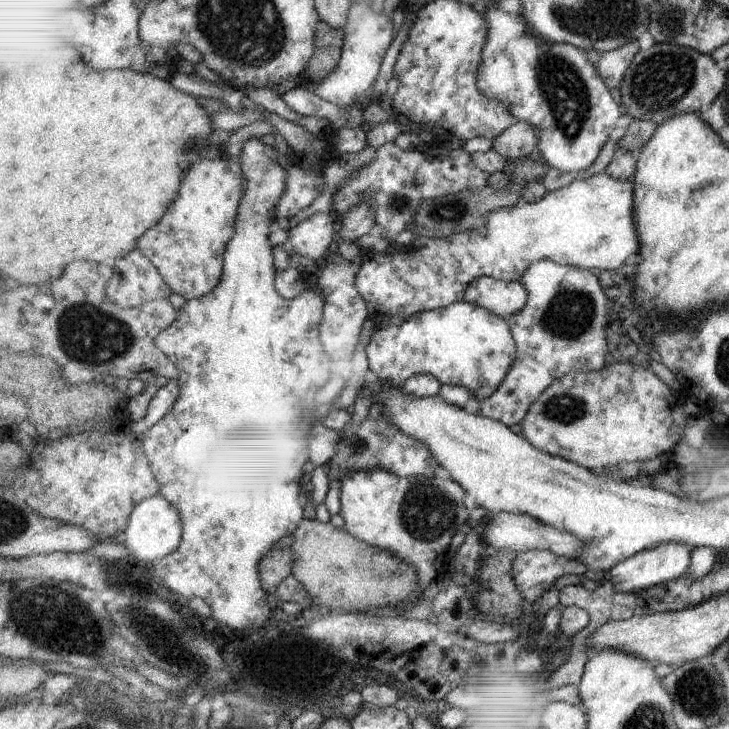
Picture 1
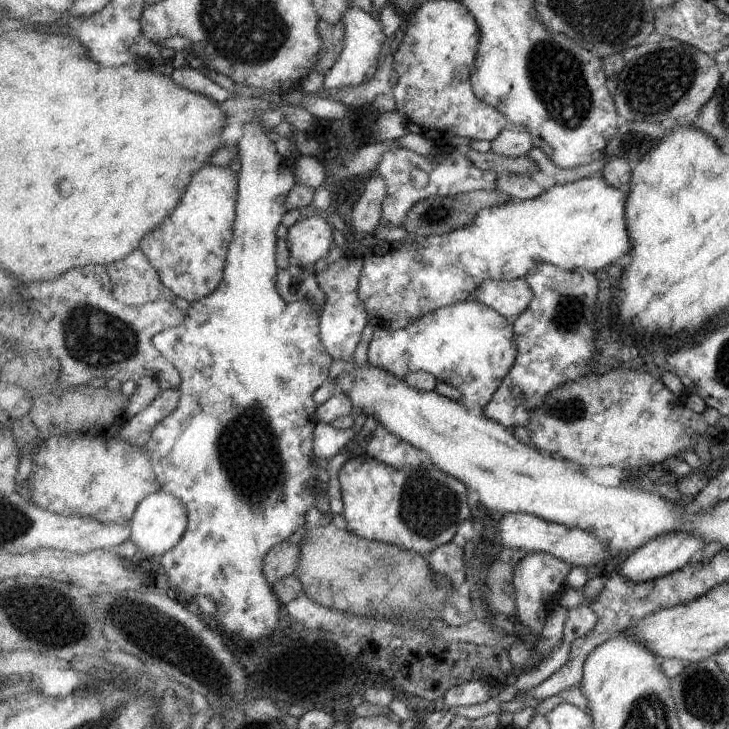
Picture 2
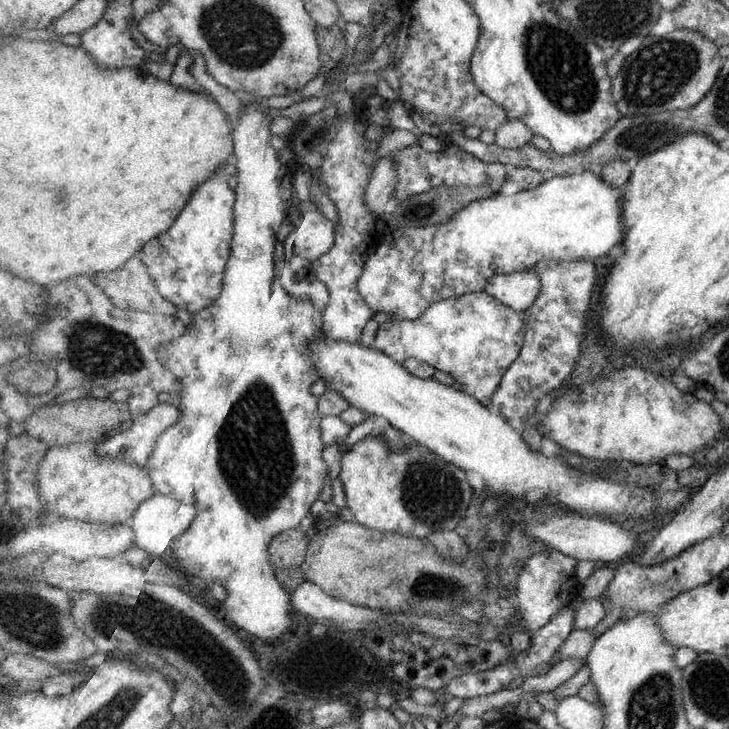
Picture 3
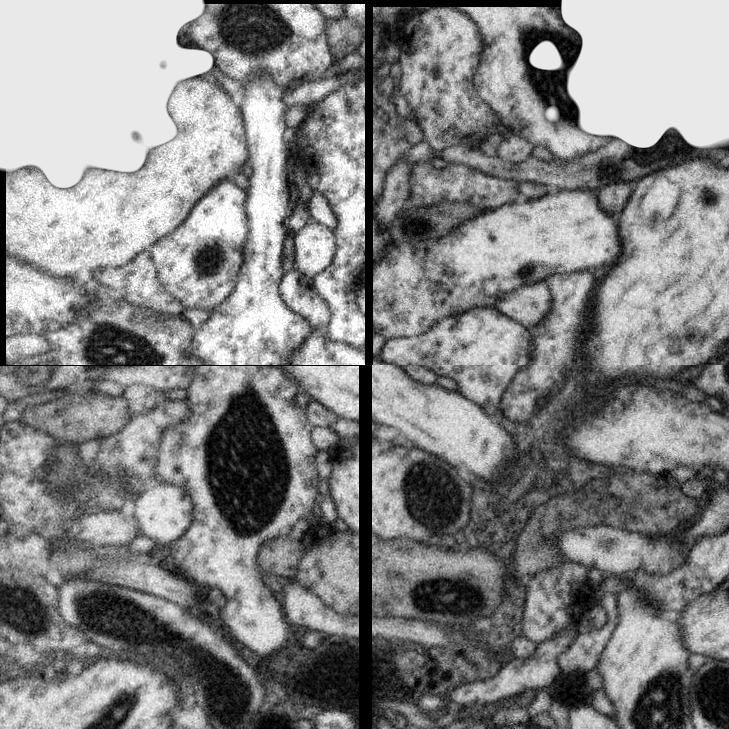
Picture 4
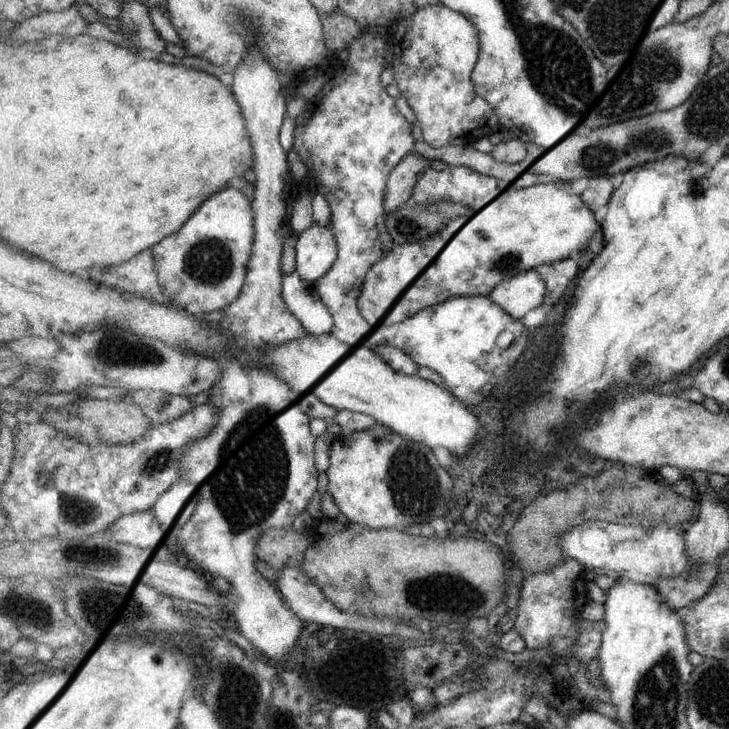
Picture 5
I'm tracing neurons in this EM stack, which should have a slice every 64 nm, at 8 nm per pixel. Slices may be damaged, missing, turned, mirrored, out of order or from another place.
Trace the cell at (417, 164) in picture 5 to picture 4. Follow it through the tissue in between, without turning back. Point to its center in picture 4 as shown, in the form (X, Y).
(397, 196)

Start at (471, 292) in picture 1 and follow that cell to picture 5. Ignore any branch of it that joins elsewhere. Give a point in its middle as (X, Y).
(525, 292)

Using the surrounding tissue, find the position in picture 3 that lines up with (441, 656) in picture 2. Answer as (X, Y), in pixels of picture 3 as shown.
(444, 648)

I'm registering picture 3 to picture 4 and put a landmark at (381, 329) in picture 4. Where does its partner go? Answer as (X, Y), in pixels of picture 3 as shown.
(376, 315)

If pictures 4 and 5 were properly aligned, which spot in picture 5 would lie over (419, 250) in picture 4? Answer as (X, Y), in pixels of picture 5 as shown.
(418, 250)

